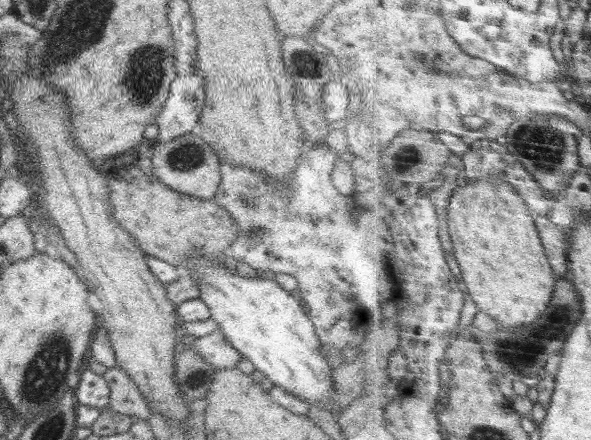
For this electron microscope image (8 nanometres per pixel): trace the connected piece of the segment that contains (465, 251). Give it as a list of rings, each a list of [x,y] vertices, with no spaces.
[[[483,176],[468,184],[461,181],[450,199],[448,221],[454,254],[462,271],[462,284],[470,292],[478,309],[493,315],[505,328],[525,328],[536,323],[552,304],[558,280],[538,225],[535,225],[527,201],[517,187],[495,176]]]

